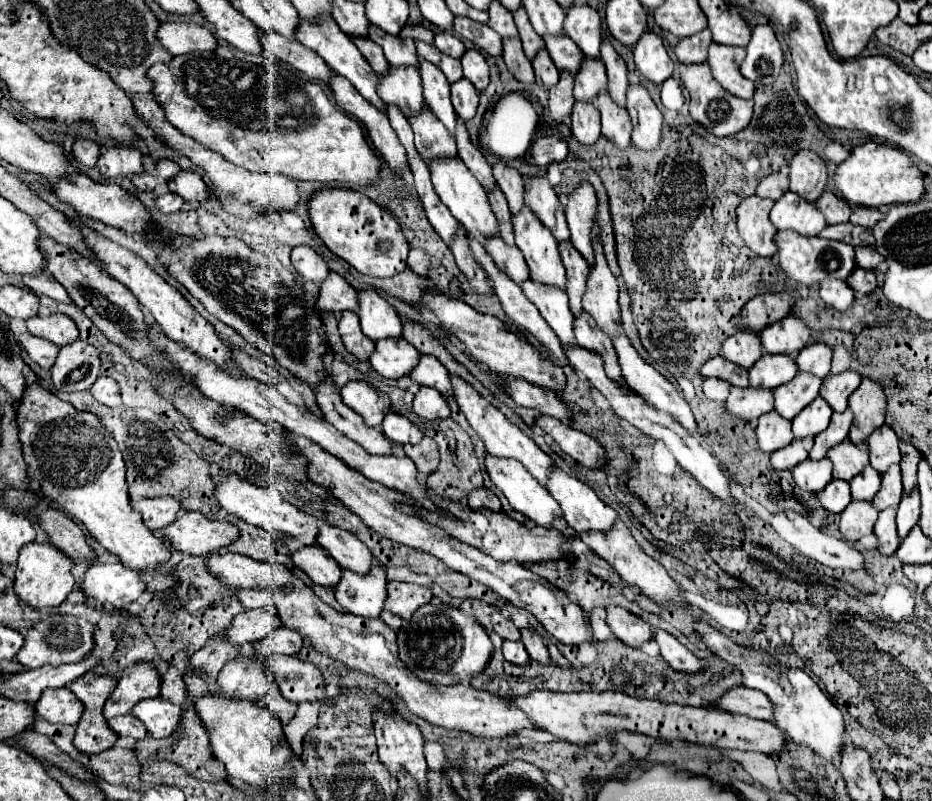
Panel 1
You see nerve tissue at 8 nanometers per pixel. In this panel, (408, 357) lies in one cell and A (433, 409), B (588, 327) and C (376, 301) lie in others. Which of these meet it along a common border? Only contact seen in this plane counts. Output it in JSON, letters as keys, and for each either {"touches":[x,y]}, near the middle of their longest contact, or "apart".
{"A":"apart","B":"apart","C":{"touches":[388,338]}}

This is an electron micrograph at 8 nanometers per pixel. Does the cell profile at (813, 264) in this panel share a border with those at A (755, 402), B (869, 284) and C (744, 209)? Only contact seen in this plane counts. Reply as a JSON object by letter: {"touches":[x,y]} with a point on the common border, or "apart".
{"A":"apart","B":{"touches":[851,272]},"C":{"touches":[775,244]}}

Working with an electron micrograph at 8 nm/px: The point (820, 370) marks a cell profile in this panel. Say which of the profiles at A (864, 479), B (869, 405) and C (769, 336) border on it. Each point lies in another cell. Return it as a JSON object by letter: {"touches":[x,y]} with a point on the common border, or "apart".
{"A":"apart","B":"apart","C":{"touches":[803,347]}}

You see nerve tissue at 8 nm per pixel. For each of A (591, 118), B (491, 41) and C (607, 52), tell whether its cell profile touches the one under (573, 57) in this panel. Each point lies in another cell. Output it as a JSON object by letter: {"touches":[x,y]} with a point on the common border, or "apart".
{"A":"apart","B":"apart","C":"apart"}

